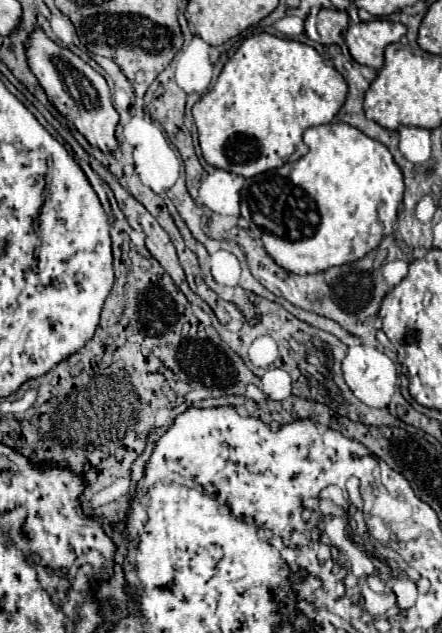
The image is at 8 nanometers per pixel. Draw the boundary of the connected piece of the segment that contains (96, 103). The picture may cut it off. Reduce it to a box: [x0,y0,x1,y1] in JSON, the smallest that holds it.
[27,30,119,154]

